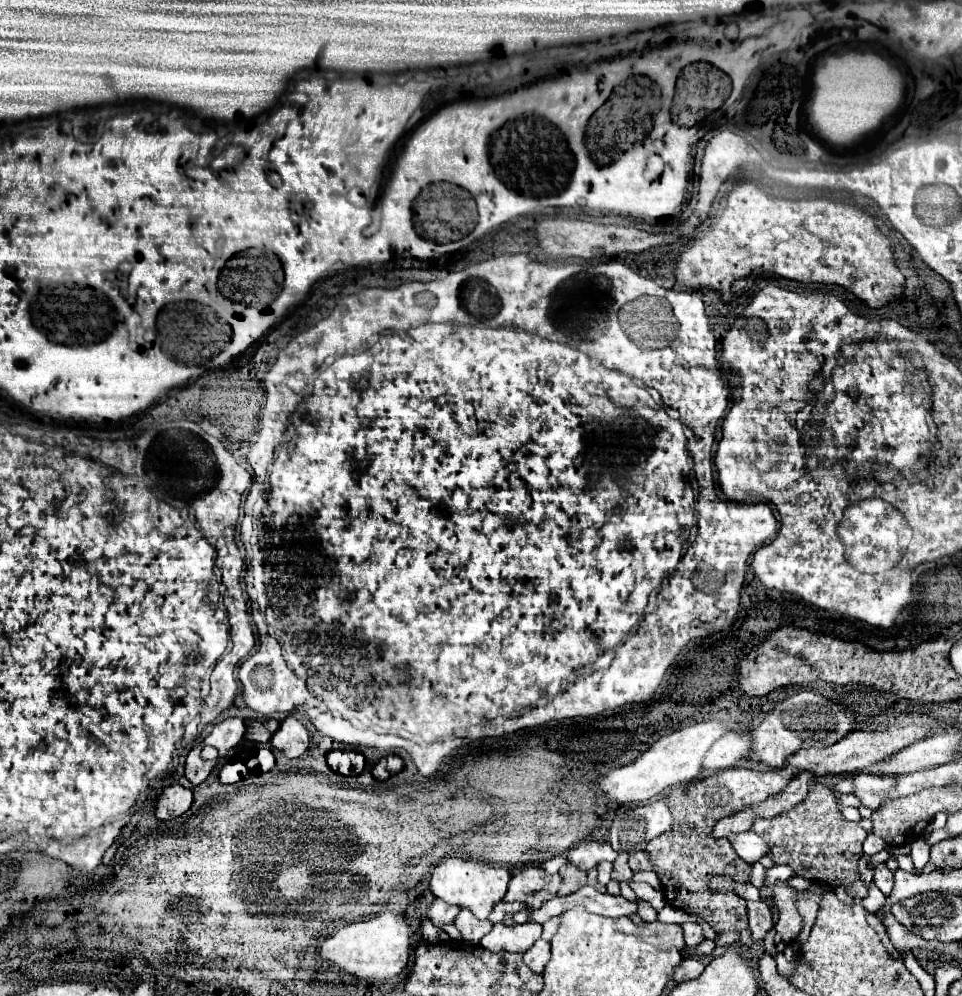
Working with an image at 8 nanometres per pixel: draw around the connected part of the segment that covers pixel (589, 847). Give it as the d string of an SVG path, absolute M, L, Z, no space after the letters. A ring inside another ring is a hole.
M584 843L566 853L566 859L580 869L592 869L602 861L614 861L618 853L610 847L610 843Z

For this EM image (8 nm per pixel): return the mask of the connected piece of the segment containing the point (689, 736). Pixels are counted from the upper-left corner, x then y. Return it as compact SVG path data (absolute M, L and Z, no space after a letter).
M706 721L706 723L698 723L686 729L674 731L658 739L632 765L612 769L606 777L600 779L600 789L616 803L636 803L636 801L646 801L668 787L696 781L702 775L702 761L706 757L706 751L728 731L730 731L730 725L722 721Z

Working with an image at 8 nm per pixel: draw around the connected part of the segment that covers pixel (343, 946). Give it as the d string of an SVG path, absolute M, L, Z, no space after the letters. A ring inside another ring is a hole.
M386 911L370 921L354 921L340 927L336 933L324 939L320 955L332 961L338 969L356 975L358 979L390 979L408 965L412 945L414 931L406 923L406 919L402 915Z

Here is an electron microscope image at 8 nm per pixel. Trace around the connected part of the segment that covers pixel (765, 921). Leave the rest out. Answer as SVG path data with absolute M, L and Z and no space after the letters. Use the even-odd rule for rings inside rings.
M748 903L748 915L750 915L752 937L760 941L772 925L772 913L766 903Z

